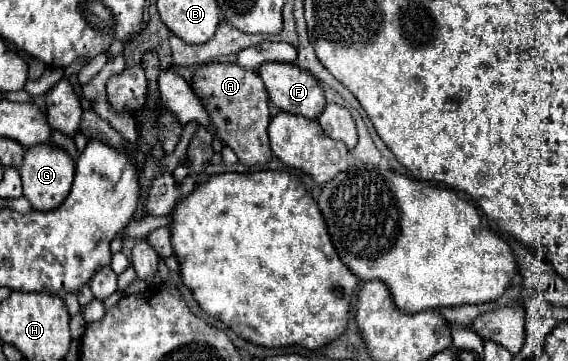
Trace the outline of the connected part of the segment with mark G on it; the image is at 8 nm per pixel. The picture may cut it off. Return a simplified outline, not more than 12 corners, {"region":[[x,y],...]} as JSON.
{"region":[[55,145],[25,151],[19,171],[33,209],[57,209],[75,163]]}

